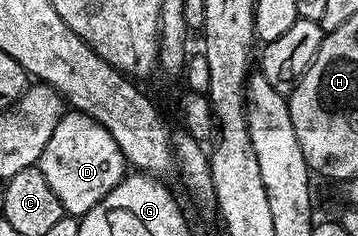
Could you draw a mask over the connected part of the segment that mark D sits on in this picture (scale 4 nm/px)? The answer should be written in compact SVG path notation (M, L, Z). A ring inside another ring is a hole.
M79 112L61 114L50 140L46 140L46 148L42 148L38 165L68 216L90 212L126 177L126 163L114 136L89 114Z

